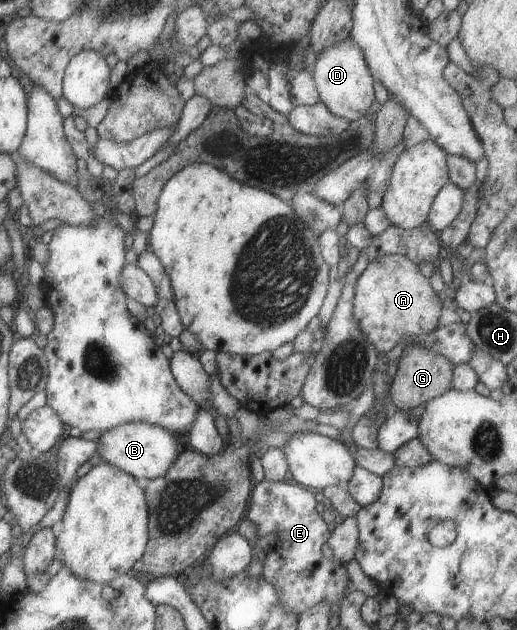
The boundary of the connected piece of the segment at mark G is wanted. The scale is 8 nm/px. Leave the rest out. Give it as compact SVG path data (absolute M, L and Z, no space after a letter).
M419 344L405 346L399 358L395 376L390 380L388 392L399 411L409 411L420 404L444 394L451 388L452 366L444 357L434 354Z

